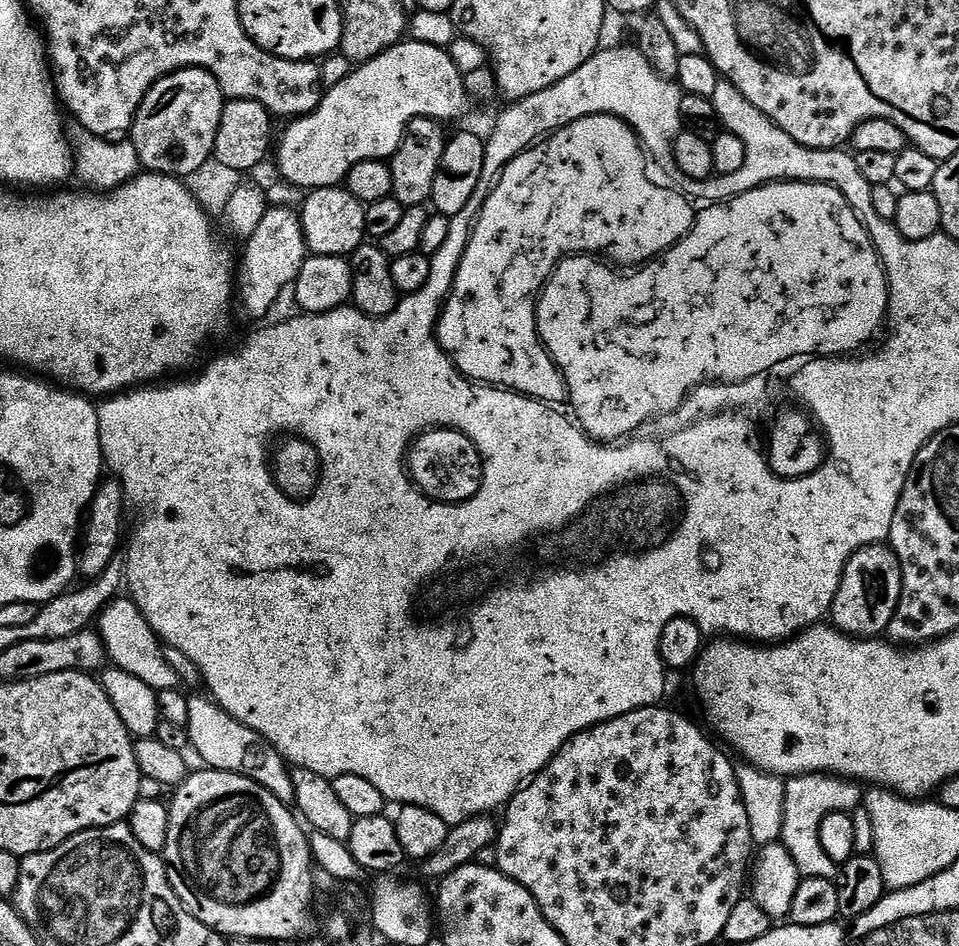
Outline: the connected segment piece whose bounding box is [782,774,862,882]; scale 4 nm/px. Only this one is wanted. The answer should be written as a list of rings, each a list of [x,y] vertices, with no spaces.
[[[809,774],[795,776],[785,783],[786,814],[784,815],[784,834],[782,843],[790,858],[794,858],[794,866],[798,866],[801,877],[813,882],[819,880],[835,881],[838,875],[838,865],[830,860],[822,848],[819,830],[823,819],[835,812],[855,813],[861,807],[862,792],[857,785],[845,782],[840,778],[829,778],[824,774]]]

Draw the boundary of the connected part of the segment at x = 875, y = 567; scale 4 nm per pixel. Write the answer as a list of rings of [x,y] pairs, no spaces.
[[[881,542],[860,548],[844,563],[838,594],[834,594],[832,603],[831,623],[857,638],[876,638],[887,633],[890,622],[896,616],[903,585],[900,563],[891,546]]]

